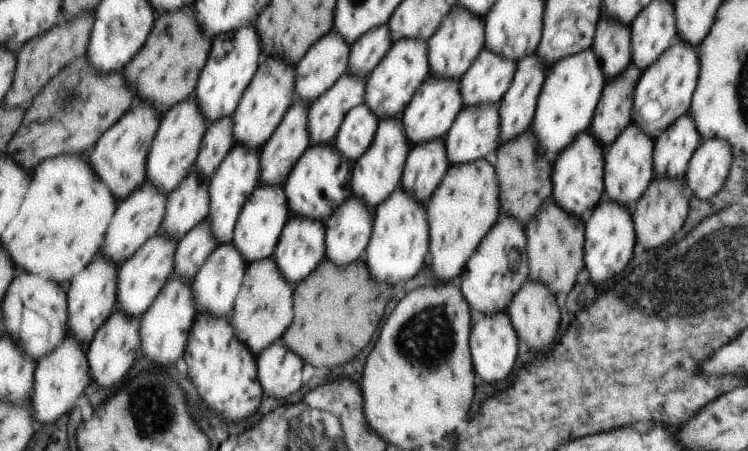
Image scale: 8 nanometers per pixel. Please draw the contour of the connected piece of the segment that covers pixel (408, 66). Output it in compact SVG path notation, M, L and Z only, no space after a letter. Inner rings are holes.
M401 38L393 42L387 54L377 63L377 66L365 78L365 90L363 90L363 103L370 107L379 118L379 123L383 117L397 117L409 104L410 98L422 86L430 74L430 60L428 59L428 43L423 38Z

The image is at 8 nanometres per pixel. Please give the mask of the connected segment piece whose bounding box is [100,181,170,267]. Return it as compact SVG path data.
M148 181L144 183L129 198L120 203L115 220L111 222L111 228L107 230L107 240L100 253L122 267L150 238L155 237L155 234L161 231L169 202L170 196L157 190L155 184Z

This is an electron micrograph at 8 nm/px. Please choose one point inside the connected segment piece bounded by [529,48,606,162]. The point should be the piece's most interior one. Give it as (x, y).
(565, 108)

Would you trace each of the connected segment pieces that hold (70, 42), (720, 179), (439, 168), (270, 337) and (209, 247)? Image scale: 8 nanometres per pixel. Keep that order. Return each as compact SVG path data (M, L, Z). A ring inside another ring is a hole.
M87 10L75 20L64 20L45 34L41 34L18 53L18 69L14 78L14 85L3 102L7 108L17 108L23 106L27 108L31 102L46 88L50 80L61 70L69 66L73 61L86 56L90 45L91 33L94 32L95 11Z
M723 138L702 139L699 148L691 157L684 174L685 182L692 195L699 200L707 200L725 182L732 154L731 146Z
M443 136L431 142L413 145L406 158L399 187L407 190L407 194L411 194L417 202L423 202L423 206L426 206L431 194L441 184L449 166L450 160L447 159Z
M272 257L248 265L243 288L237 296L234 313L231 316L235 334L257 356L277 342L283 336L283 332L289 328L289 324L293 322L293 288L279 272L282 271L279 270L275 258Z
M203 220L179 241L178 253L175 254L175 275L194 280L218 246L219 240L213 234L213 222Z

